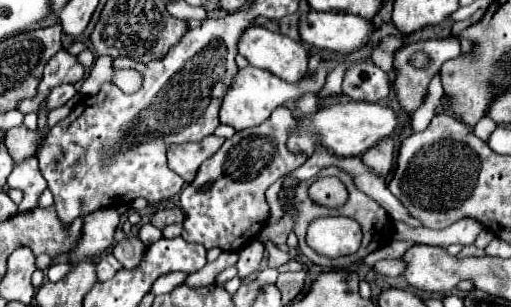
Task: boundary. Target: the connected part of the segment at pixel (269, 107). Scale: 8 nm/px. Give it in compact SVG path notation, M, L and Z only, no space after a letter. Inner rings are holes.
M329 58L327 62L321 62L319 68L317 68L317 74L311 80L301 80L297 84L287 84L287 82L283 82L281 78L277 78L275 74L271 74L267 70L247 66L247 68L239 70L237 76L233 78L233 82L231 82L231 86L229 86L229 90L223 98L219 118L221 118L223 124L233 126L235 130L245 130L245 128L251 128L251 126L259 126L261 122L265 122L269 118L269 114L277 106L285 104L287 100L297 100L305 92L319 92L325 84L327 74L333 70L335 64L337 64L337 58Z

